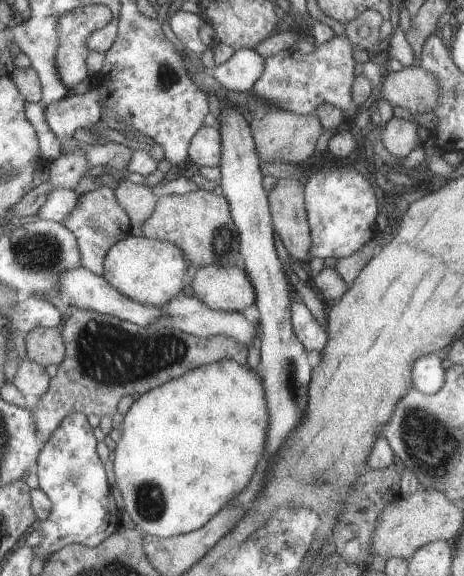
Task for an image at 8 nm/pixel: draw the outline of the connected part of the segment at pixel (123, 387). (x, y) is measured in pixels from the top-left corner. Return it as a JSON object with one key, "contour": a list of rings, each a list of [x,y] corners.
{"contour":[[[76,308],[72,312],[71,316],[65,320],[61,334],[66,344],[66,355],[63,362],[57,368],[57,375],[51,378],[48,391],[39,400],[29,404],[36,419],[38,433],[44,438],[44,442],[56,431],[60,422],[70,414],[95,414],[100,417],[107,414],[112,417],[117,412],[117,403],[123,396],[148,393],[149,390],[179,378],[201,365],[225,359],[233,359],[243,364],[247,362],[248,346],[238,343],[227,335],[199,338],[177,329],[158,328],[155,330],[85,309]]]}

